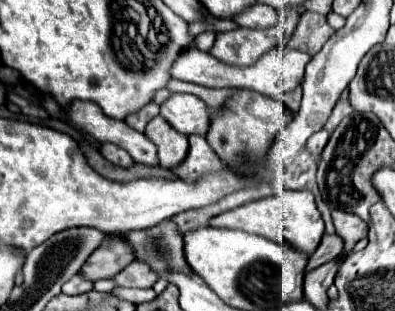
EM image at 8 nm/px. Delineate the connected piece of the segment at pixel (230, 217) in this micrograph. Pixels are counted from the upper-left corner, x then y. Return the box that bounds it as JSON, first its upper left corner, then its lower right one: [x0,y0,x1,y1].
[210,191,324,257]

